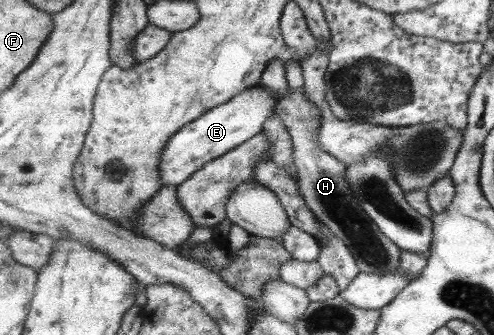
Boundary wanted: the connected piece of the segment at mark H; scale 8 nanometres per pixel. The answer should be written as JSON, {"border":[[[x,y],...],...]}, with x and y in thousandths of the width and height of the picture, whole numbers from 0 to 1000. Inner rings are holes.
{"border":[[[615,263],[583,275],[561,299],[561,340],[577,361],[591,406],[595,487],[611,582],[628,627],[654,660],[696,725],[721,770],[733,812],[787,818],[808,806],[814,743],[781,707],[763,666],[719,594],[719,576],[700,528],[702,493],[664,457],[648,427],[650,331],[619,284]]]}

